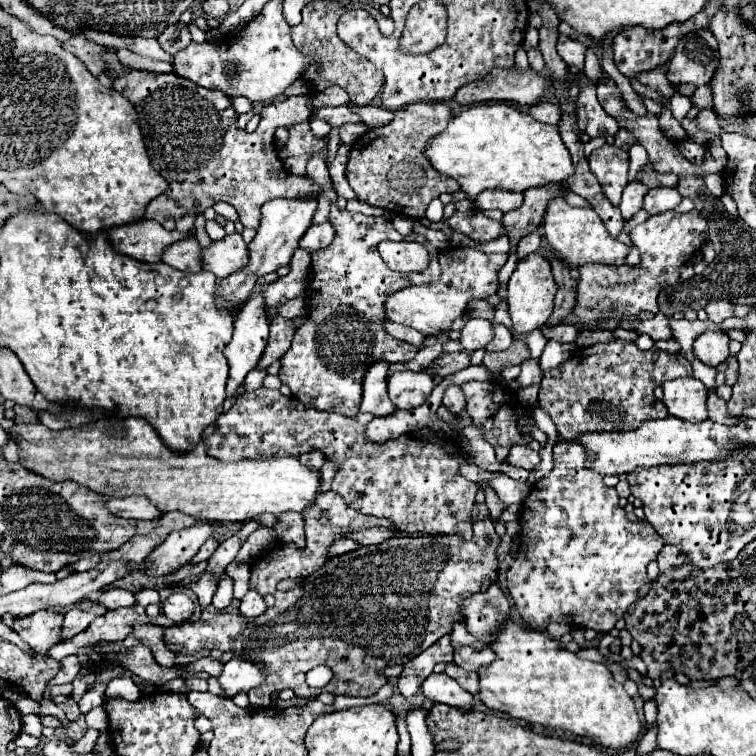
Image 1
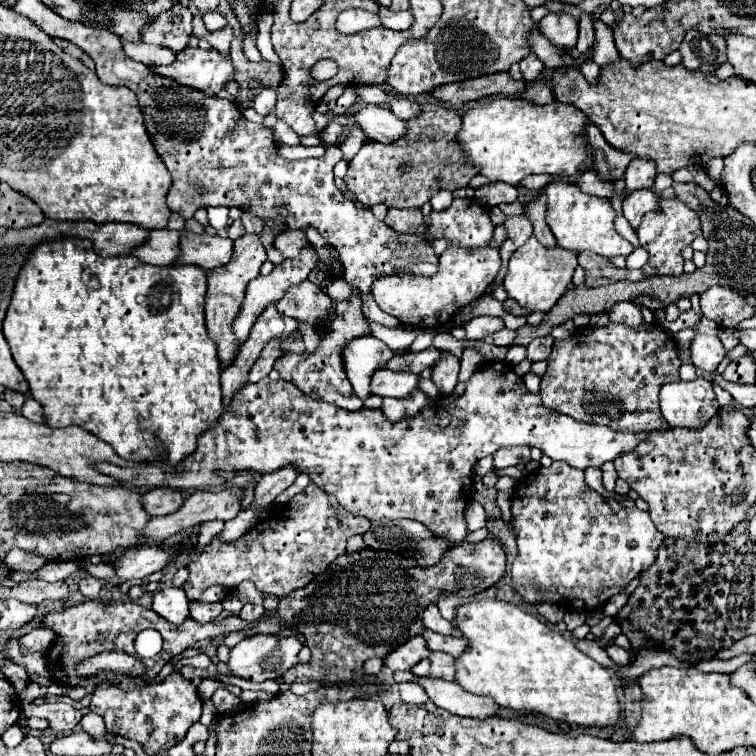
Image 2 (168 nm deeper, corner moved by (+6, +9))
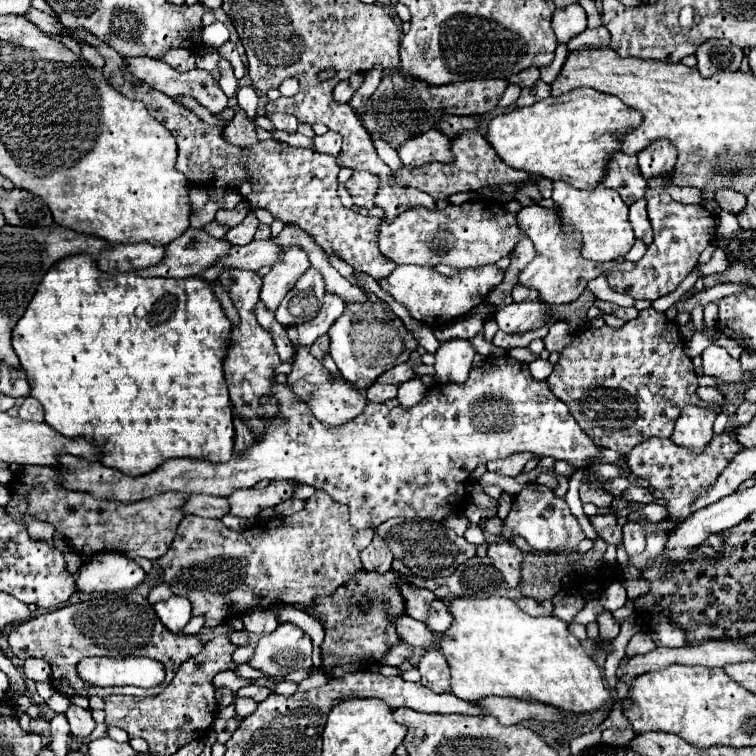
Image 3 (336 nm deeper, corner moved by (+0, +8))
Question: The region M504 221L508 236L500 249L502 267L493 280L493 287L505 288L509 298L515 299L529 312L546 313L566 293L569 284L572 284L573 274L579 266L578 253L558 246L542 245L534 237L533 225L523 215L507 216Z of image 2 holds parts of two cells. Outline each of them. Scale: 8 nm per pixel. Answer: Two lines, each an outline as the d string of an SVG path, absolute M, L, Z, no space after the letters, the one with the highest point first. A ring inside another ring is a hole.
M518 215L518 217L507 216L504 221L508 236L500 249L502 267L497 277L493 280L494 288L503 285L508 270L509 259L511 259L513 253L526 243L527 238L534 236L533 225L523 215Z
M531 236L509 259L502 287L509 294L509 298L515 299L529 312L546 313L566 293L578 266L578 253L575 251L568 251L558 246L542 245L536 237Z

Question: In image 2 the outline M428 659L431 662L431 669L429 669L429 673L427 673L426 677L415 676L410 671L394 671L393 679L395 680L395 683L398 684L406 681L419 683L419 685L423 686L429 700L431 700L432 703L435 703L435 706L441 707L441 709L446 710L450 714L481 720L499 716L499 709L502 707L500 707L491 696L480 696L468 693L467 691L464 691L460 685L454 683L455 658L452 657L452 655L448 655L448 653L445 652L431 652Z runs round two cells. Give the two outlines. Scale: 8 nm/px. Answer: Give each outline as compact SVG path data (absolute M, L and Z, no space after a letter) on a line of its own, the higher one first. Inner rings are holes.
M431 652L428 659L431 662L431 669L429 669L426 677L454 682L455 658L452 655L445 652Z
M394 671L393 679L397 684L406 681L419 683L435 706L461 717L485 720L499 716L499 709L502 708L491 696L468 693L452 681L418 677L410 671Z

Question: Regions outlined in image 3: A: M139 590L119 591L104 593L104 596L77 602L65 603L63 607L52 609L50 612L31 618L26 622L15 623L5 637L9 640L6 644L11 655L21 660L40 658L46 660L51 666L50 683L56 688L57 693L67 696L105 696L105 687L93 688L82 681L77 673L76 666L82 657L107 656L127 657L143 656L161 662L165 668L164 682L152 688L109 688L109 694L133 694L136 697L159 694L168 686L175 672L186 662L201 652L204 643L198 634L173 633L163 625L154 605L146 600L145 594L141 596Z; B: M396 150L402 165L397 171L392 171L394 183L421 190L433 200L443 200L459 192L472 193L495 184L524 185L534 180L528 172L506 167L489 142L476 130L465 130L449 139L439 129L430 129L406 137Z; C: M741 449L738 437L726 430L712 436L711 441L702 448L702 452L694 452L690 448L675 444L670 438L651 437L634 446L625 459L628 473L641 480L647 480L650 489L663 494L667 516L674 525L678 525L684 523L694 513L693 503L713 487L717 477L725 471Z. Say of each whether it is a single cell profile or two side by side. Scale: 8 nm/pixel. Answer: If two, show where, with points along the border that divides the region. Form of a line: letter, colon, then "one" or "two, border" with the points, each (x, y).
A: one
B: two, border (451, 139), (449, 144), (450, 161), (429, 161), (414, 167), (402, 165)
C: one

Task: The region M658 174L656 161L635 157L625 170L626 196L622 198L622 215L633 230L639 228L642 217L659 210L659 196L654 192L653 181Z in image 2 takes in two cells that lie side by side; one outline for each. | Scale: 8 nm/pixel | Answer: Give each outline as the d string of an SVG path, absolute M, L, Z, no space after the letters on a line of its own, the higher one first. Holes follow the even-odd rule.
M635 157L629 162L625 170L624 183L625 191L631 194L638 189L654 190L653 181L658 174L656 161Z
M638 189L622 198L622 215L633 230L639 228L642 217L650 211L659 210L659 196L650 189Z

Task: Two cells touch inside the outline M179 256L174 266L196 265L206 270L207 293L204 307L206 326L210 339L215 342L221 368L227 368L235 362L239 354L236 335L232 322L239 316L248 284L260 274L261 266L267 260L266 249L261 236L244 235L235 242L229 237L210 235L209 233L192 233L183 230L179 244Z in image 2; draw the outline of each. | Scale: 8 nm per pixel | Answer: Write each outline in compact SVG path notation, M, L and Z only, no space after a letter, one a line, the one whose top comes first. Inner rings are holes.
M183 230L179 249L174 266L196 265L200 269L210 270L229 263L234 254L234 242L229 237Z
M244 235L234 242L234 254L229 263L216 269L206 270L207 293L204 307L206 326L210 339L215 342L221 368L227 368L235 362L239 354L236 335L232 330L232 322L239 316L240 307L243 305L248 284L260 274L261 266L267 260L266 249L262 244L261 236Z

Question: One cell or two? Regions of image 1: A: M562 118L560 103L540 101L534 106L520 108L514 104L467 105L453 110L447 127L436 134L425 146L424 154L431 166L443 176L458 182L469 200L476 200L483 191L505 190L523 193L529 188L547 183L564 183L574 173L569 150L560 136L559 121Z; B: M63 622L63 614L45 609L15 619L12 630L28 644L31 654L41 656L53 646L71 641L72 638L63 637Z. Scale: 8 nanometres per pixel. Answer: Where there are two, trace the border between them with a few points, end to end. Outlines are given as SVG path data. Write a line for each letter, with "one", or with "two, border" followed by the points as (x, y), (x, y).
A: two, border (526, 108), (527, 112), (534, 119), (542, 123), (557, 125)
B: one

